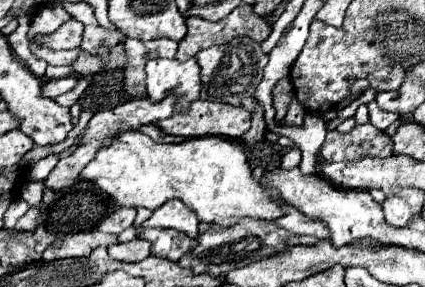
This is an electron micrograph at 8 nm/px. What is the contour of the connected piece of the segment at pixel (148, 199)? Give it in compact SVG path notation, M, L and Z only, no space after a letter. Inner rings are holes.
M123 131L83 169L81 179L109 193L121 207L157 209L169 199L181 199L191 207L199 221L231 227L245 217L275 221L283 215L283 199L275 201L271 193L253 179L243 145L223 137L197 137L183 143L155 143L141 131Z

